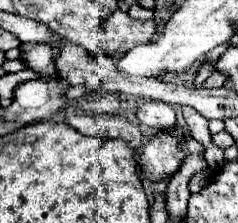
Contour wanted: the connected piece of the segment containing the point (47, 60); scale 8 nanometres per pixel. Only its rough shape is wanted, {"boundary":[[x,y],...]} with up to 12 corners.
{"boundary":[[21,44],[21,58],[39,74],[57,76],[57,50]]}

